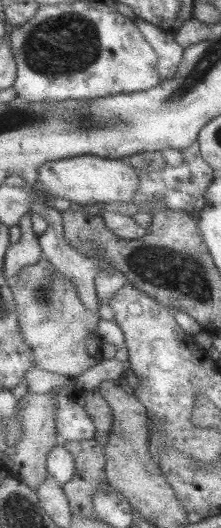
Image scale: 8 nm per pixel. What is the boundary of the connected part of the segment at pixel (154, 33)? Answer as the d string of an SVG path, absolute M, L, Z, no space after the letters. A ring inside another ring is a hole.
M134 17L134 24L140 30L146 42L152 46L158 58L158 76L160 82L172 78L176 74L176 69L184 49L178 43L170 31L162 30L154 25Z

